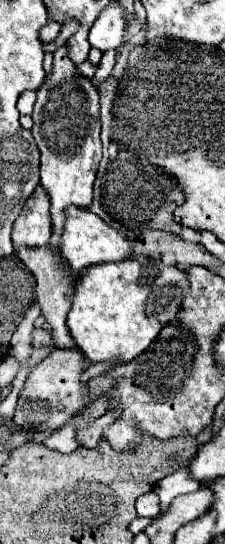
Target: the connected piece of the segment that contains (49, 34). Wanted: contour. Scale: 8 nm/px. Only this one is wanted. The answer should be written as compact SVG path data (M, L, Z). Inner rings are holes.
M47 22L41 30L39 30L39 38L41 42L53 42L59 34L59 24L57 22Z

